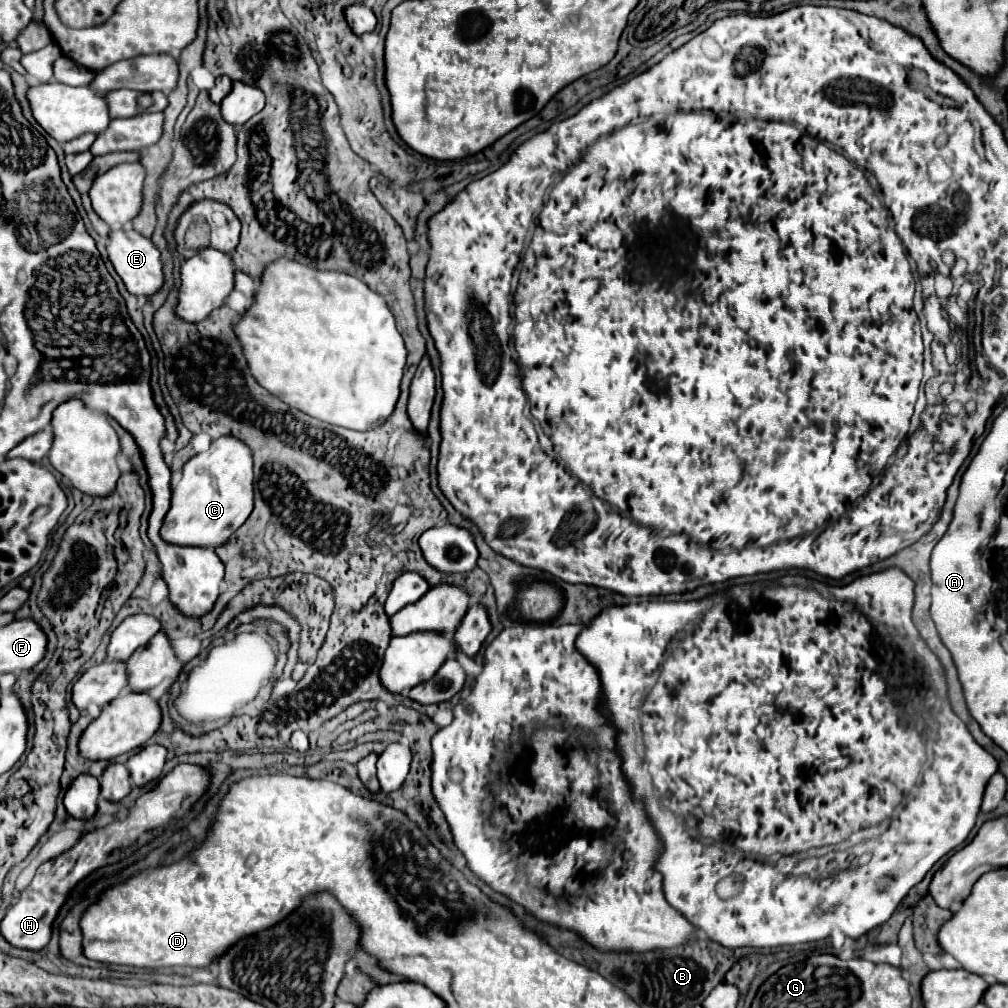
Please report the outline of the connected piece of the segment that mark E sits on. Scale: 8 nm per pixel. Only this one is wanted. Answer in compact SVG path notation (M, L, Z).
M132 222L112 228L110 226L110 244L108 244L108 256L114 264L118 276L124 280L126 288L134 296L152 296L164 286L164 264L160 250L154 246L150 238L144 238L133 229Z

